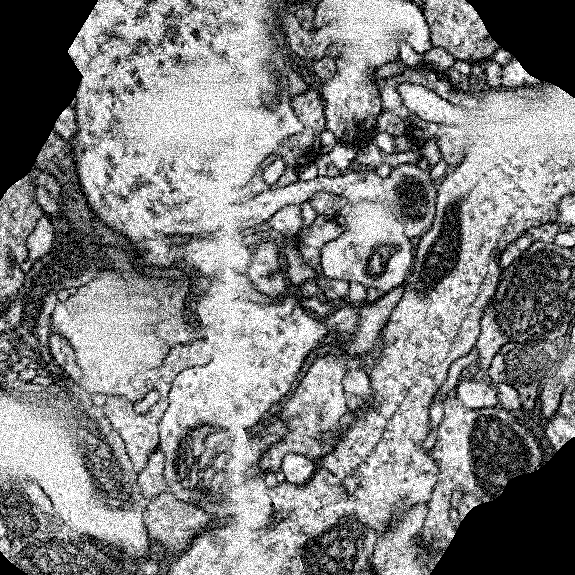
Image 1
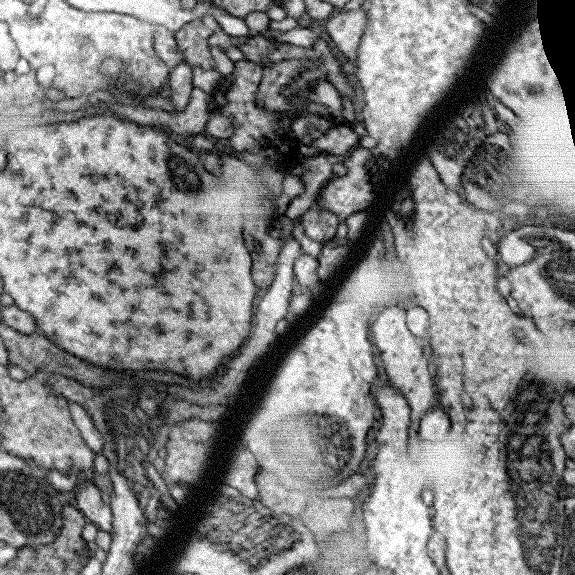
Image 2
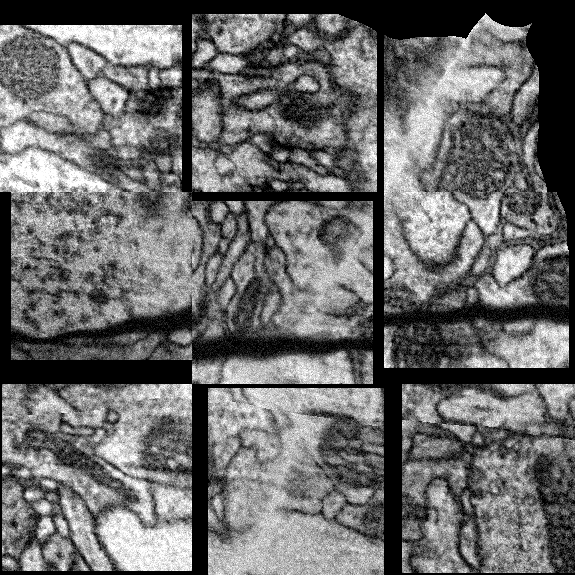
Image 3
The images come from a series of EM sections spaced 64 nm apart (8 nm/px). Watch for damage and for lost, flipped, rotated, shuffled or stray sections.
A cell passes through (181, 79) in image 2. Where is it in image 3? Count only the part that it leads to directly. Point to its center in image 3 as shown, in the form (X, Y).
(112, 98)

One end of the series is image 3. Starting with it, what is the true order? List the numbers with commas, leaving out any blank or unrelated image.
3, 1, 2

